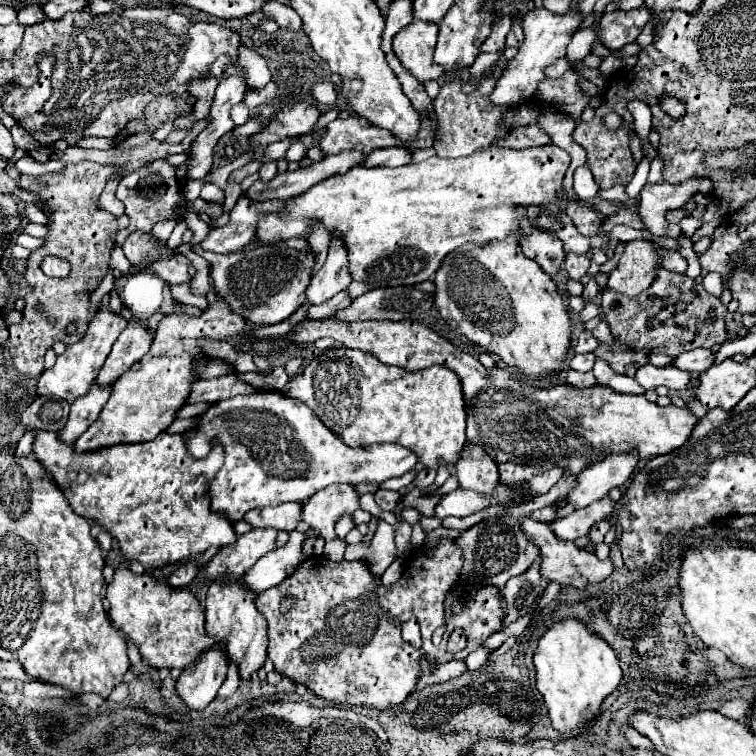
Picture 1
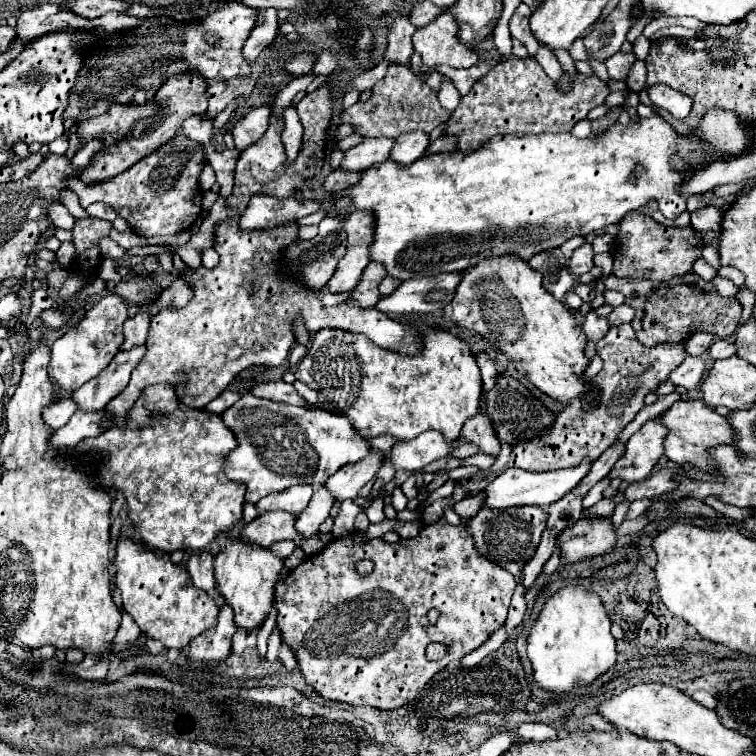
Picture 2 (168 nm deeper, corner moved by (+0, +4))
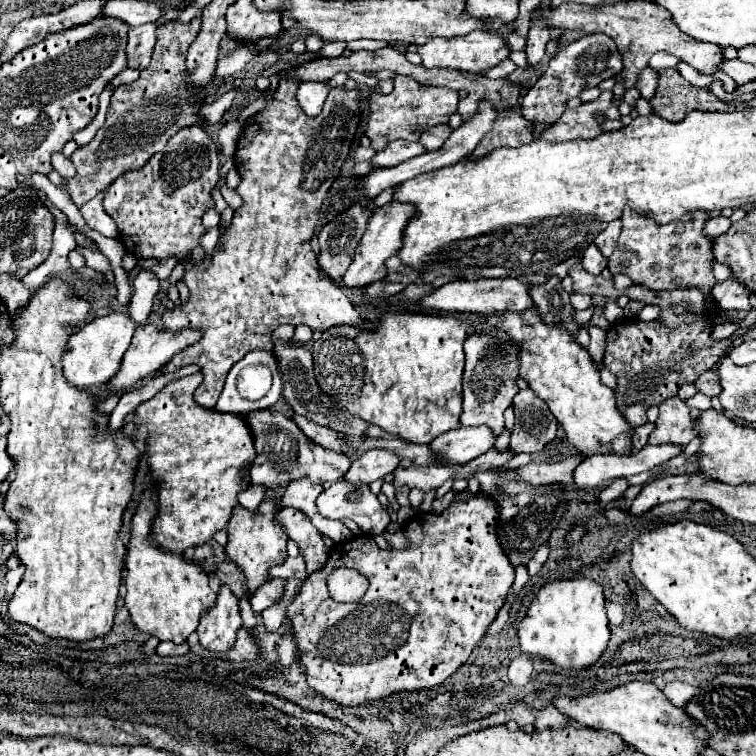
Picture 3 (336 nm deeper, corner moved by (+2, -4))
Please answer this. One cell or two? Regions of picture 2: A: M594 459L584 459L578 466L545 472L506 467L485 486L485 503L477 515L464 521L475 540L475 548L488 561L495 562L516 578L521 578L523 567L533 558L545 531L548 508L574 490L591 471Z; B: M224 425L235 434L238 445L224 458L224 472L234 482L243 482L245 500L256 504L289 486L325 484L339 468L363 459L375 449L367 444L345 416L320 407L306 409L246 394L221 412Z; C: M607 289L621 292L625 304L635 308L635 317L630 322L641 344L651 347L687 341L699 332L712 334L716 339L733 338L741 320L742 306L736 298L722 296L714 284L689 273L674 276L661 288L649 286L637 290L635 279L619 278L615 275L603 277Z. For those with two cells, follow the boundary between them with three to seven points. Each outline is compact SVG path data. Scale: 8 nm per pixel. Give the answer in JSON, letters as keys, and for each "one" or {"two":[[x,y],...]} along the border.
{"A":{"two":[[483,505],[495,508],[505,508],[510,505],[538,505],[547,511]]},"B":"one","C":"one"}

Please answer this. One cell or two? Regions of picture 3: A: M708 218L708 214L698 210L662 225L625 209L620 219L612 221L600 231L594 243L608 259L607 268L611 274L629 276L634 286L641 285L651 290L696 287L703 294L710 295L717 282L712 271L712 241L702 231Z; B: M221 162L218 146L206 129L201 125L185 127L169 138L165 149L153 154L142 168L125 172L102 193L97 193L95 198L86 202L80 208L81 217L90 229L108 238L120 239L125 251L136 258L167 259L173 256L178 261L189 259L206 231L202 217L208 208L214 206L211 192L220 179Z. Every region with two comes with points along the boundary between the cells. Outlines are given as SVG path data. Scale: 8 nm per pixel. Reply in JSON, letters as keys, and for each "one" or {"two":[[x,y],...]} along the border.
{"A":{"two":[[620,219],[621,229],[616,239],[615,247],[608,258]]},"B":{"two":[[102,193],[102,208],[113,220],[118,231],[118,237]]}}

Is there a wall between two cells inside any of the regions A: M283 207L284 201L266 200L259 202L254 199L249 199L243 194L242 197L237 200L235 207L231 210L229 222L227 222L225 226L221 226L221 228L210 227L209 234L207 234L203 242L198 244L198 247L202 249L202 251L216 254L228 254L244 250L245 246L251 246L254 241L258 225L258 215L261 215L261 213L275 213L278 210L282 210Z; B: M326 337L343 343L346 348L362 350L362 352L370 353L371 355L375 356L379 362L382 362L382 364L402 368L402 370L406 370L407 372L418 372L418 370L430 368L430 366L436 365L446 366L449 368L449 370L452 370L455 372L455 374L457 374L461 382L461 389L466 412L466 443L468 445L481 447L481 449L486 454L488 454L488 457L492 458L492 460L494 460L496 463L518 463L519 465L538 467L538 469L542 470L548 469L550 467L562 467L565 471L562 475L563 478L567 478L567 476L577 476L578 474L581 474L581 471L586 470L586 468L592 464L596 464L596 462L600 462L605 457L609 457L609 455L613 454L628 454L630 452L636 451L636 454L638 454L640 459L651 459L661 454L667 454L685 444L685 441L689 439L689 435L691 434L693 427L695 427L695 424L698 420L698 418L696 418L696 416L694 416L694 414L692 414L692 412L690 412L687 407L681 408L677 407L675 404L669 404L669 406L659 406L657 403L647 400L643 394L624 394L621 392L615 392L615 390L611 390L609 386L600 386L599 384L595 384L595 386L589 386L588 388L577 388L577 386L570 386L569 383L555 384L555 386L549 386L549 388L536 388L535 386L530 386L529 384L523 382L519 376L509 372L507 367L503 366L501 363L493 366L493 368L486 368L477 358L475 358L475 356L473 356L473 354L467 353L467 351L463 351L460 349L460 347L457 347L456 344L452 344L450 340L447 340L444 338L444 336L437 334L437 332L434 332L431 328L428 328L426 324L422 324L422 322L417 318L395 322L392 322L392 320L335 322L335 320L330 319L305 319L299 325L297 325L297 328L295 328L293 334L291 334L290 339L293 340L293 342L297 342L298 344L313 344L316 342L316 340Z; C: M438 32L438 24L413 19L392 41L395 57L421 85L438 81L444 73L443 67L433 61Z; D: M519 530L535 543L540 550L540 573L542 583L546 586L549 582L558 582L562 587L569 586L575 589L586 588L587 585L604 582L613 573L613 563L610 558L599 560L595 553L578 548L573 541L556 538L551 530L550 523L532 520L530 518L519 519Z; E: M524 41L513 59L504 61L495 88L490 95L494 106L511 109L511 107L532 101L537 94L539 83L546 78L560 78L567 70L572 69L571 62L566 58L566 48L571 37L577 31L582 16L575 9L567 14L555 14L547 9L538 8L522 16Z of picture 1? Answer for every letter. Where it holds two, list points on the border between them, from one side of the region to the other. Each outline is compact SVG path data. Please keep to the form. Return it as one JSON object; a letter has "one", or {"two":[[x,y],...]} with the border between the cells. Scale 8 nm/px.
{"A":"one","B":"one","C":"one","D":"one","E":{"two":[[565,57],[560,57],[544,70],[546,77]]}}

